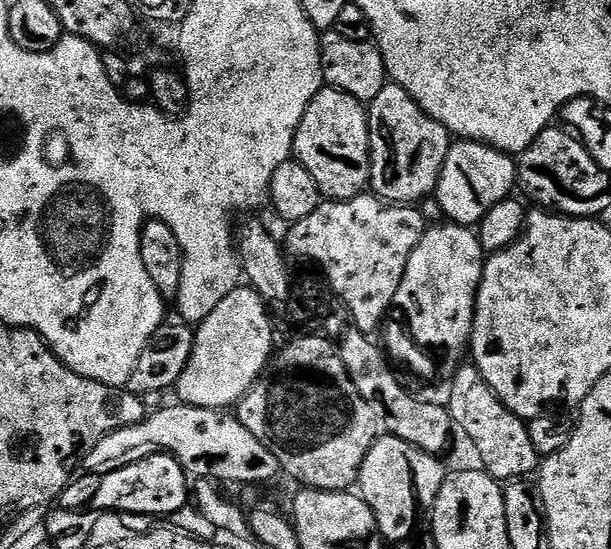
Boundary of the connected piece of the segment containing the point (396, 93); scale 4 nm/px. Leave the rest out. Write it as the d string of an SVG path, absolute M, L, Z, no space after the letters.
M385 83L382 91L367 102L368 130L370 131L370 189L380 200L394 205L415 206L423 197L431 198L436 191L436 184L442 171L442 163L446 163L446 155L450 144L450 134L442 123L430 119L414 103L414 99L402 87Z

